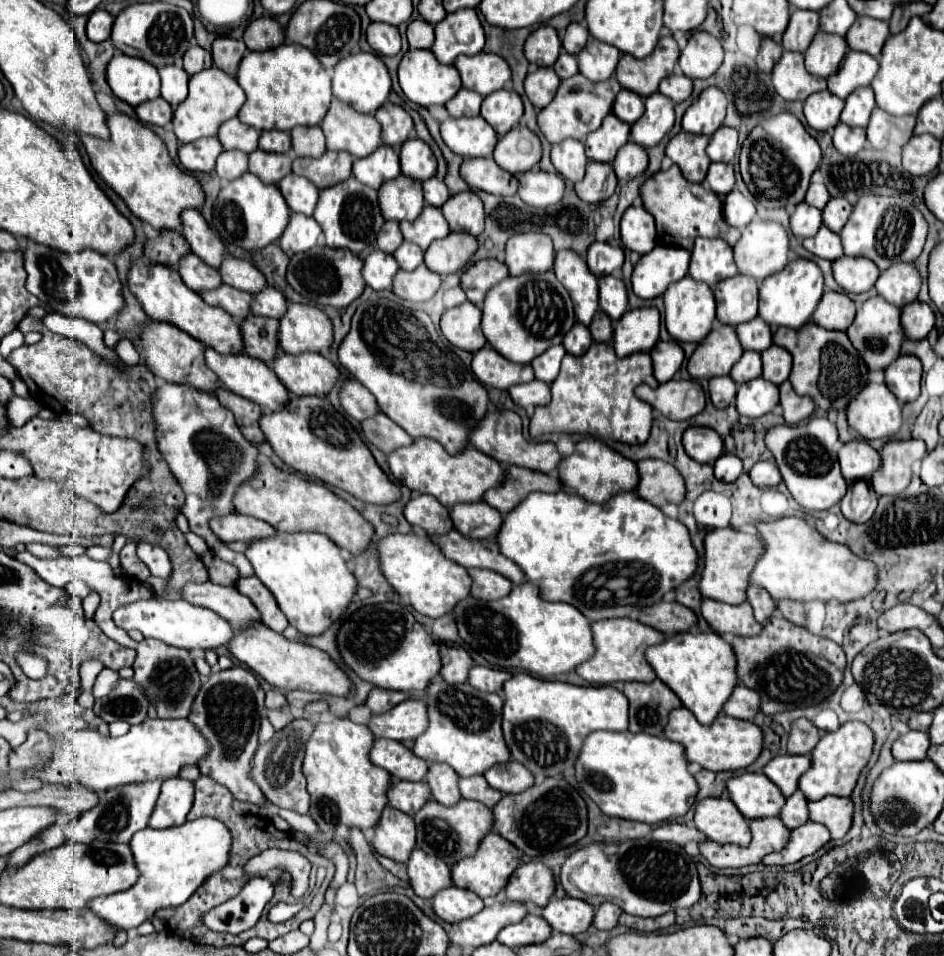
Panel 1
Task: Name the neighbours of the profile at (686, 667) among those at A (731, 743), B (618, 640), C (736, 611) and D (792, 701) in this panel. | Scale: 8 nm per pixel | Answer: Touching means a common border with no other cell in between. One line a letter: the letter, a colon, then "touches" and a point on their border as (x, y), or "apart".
A: touches (697, 719)
B: touches (647, 661)
C: touches (717, 632)
D: touches (735, 663)

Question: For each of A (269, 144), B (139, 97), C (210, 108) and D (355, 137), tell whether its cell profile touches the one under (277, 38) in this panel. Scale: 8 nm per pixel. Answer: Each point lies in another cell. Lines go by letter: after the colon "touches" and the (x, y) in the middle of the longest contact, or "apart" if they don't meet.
A: apart
B: apart
C: apart
D: apart

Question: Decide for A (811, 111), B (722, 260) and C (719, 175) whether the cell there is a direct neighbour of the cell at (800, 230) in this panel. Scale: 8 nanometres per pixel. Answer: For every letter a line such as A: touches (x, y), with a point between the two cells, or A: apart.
A: apart
B: apart
C: apart

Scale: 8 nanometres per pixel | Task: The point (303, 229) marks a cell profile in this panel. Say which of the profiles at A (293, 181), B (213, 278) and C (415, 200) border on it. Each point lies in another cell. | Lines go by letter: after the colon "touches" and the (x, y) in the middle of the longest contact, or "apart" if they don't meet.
A: touches (302, 214)
B: apart
C: apart

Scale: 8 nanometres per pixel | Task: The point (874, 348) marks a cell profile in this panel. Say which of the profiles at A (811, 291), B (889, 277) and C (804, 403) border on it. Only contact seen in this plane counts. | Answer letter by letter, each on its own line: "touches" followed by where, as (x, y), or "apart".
A: apart
B: touches (887, 301)
C: apart

